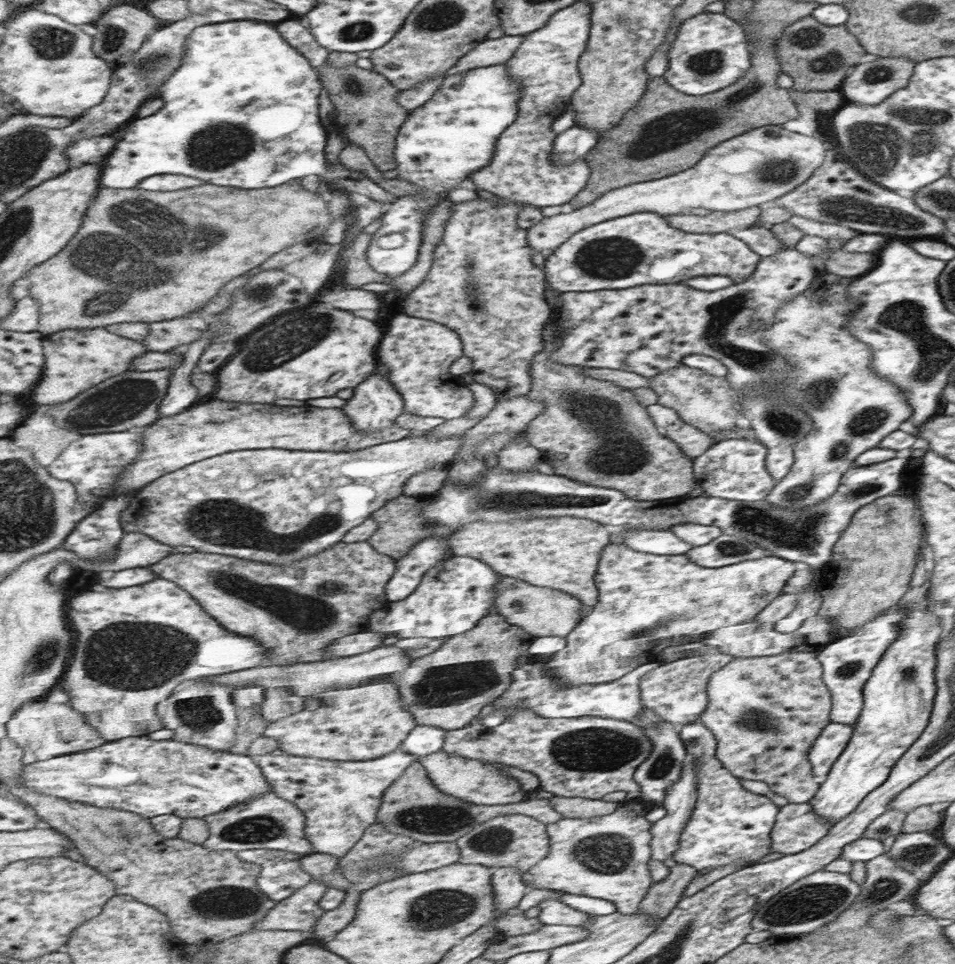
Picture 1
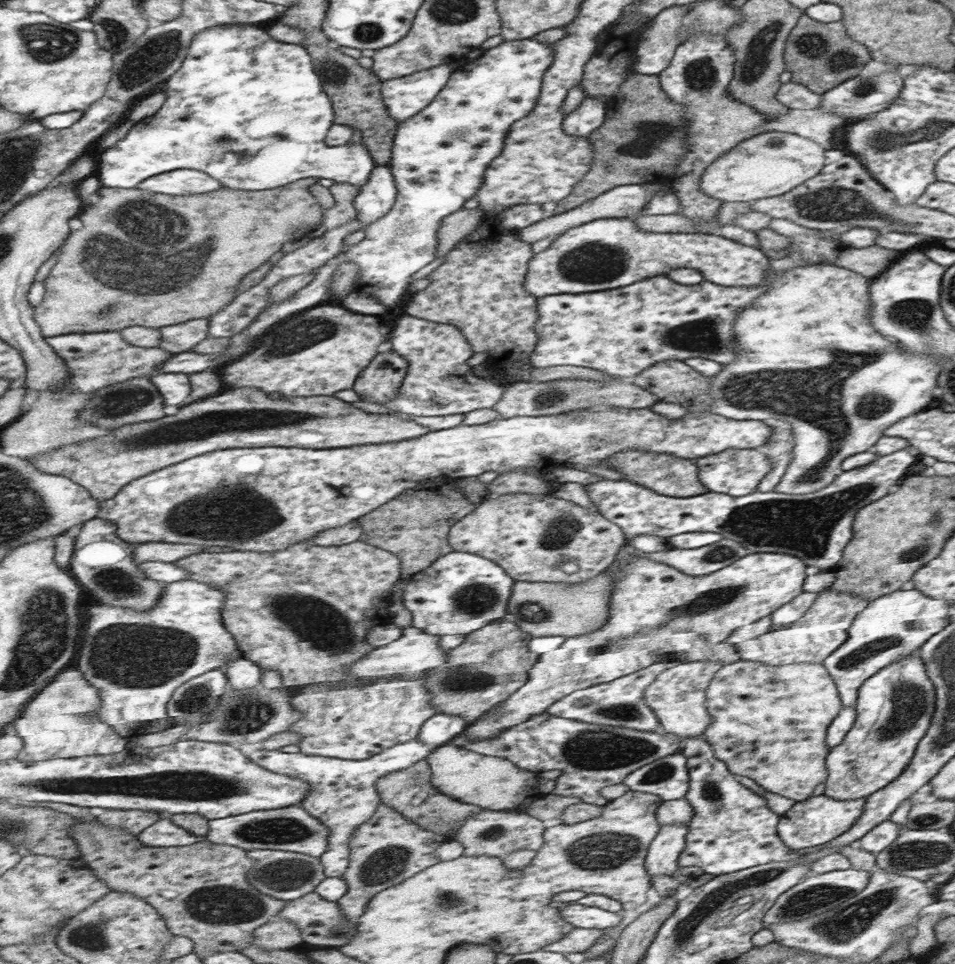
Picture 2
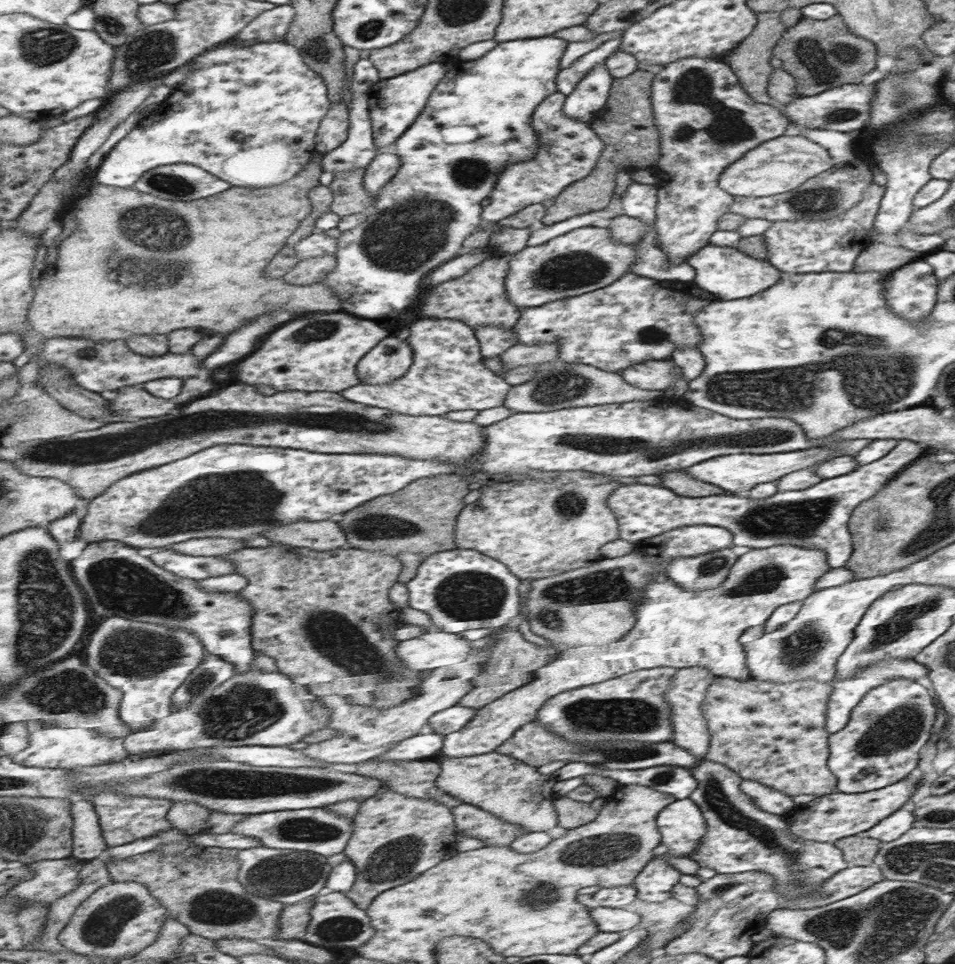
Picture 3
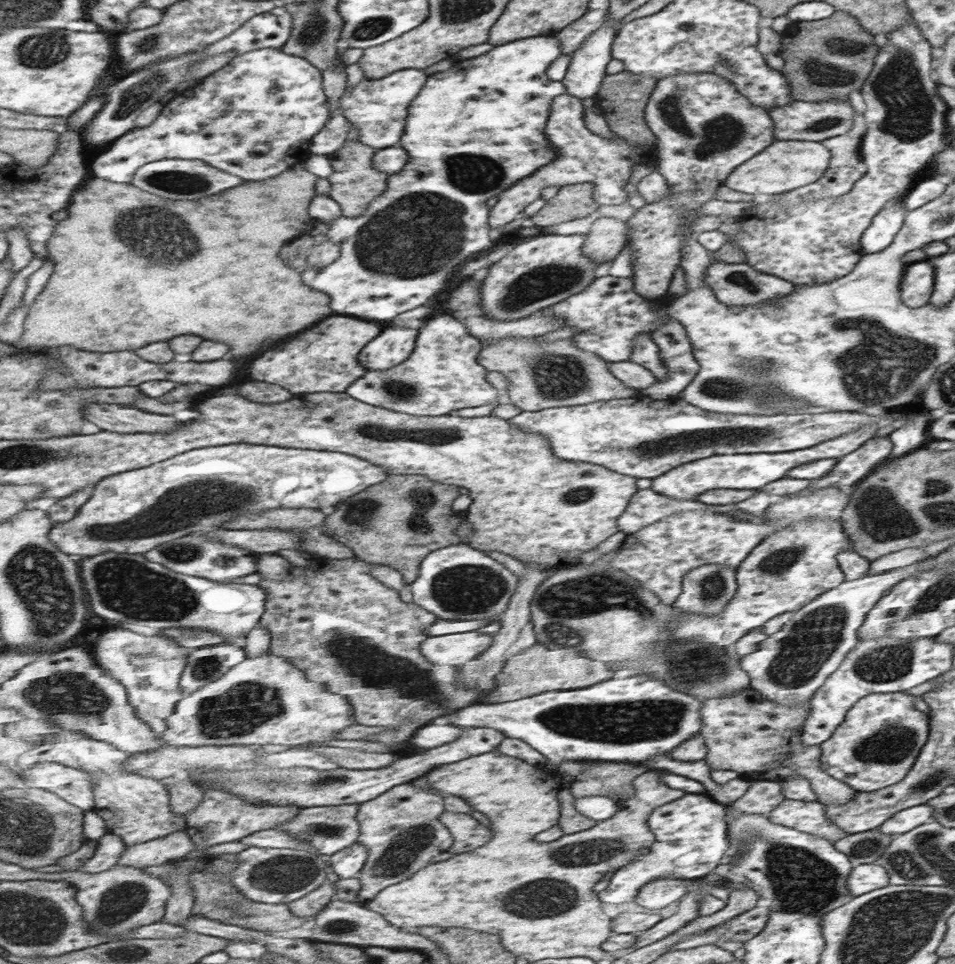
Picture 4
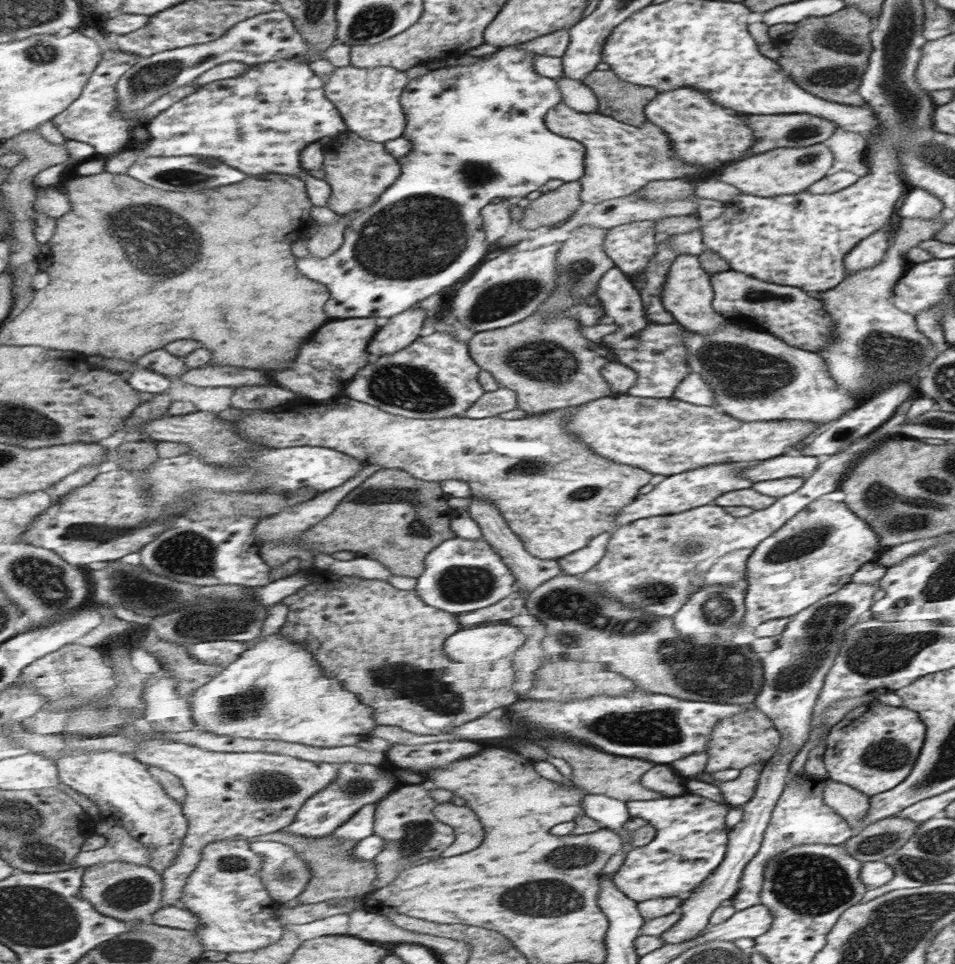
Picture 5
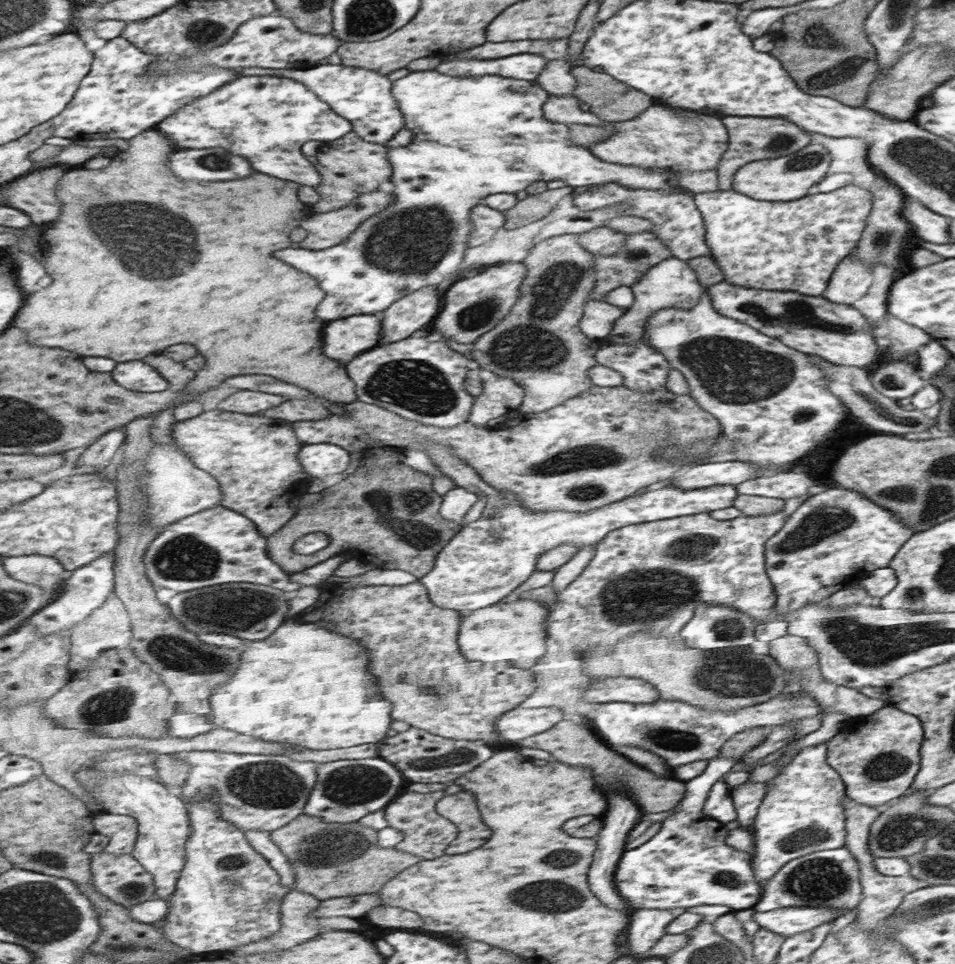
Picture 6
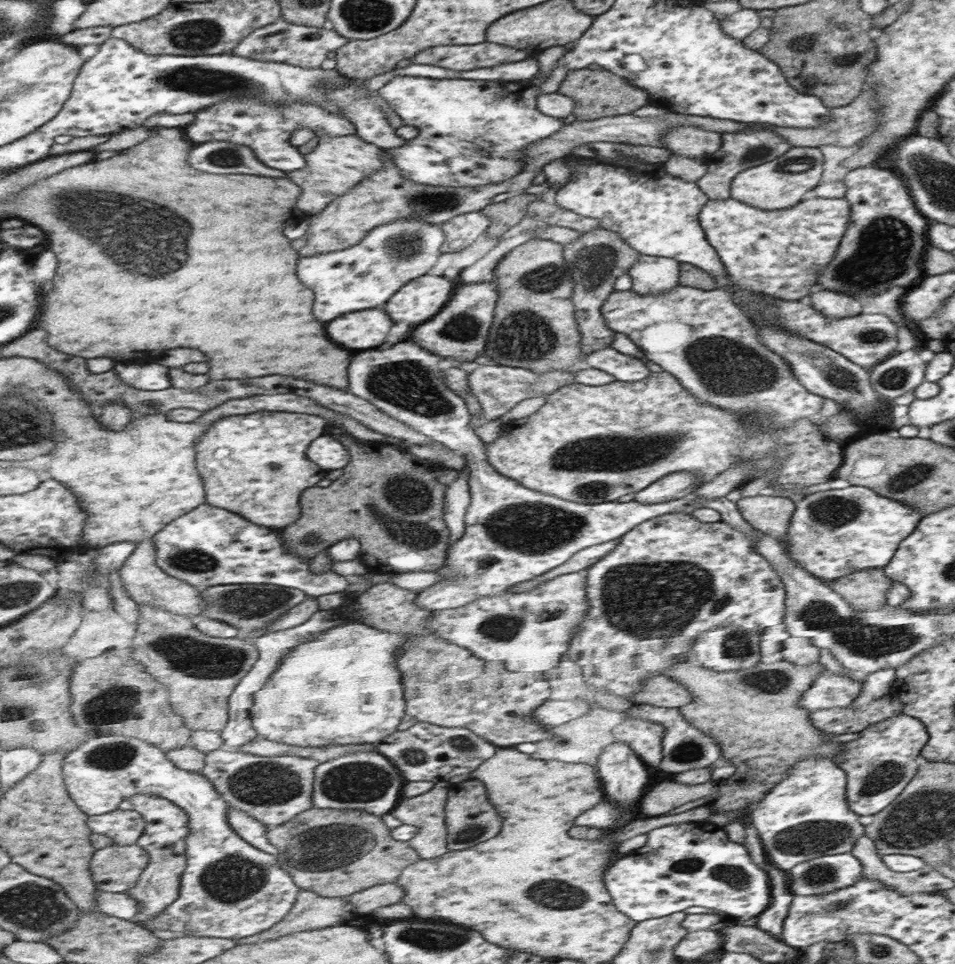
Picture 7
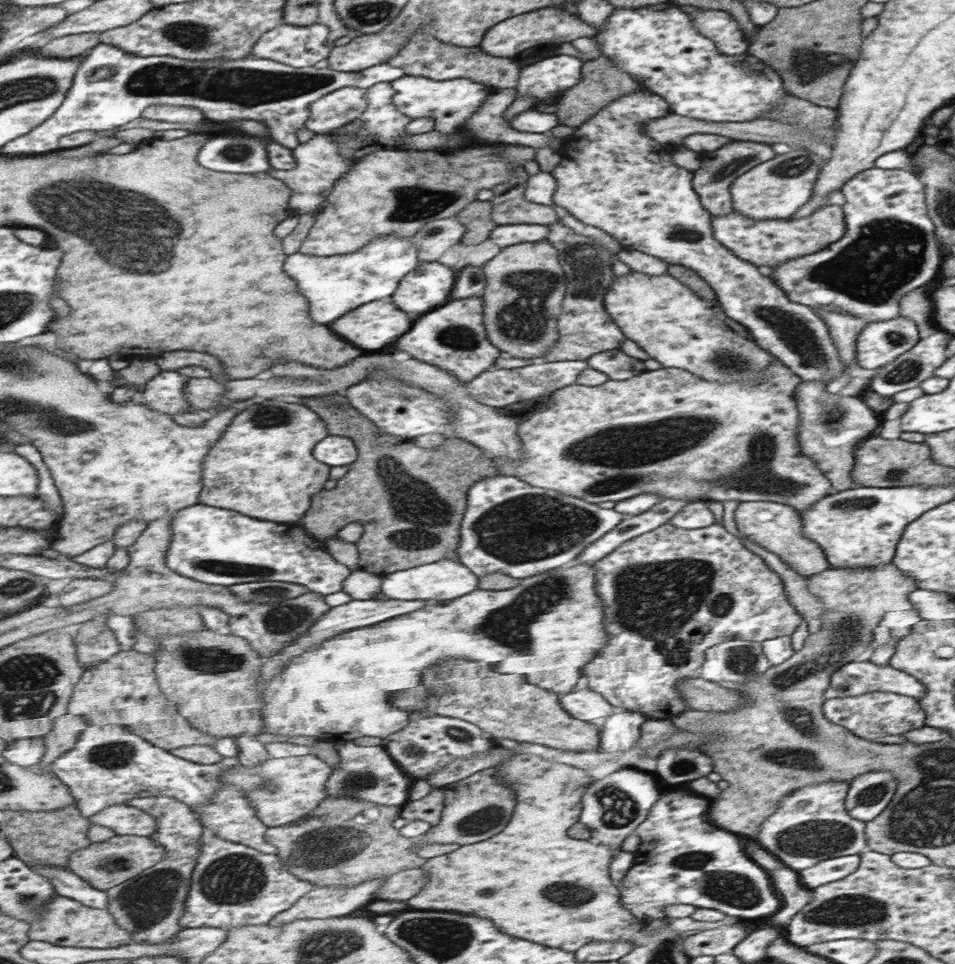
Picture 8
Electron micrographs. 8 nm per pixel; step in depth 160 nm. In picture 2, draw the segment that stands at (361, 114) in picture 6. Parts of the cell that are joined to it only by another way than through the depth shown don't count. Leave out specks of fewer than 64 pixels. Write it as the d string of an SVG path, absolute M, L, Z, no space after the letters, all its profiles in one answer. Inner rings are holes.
M456 62L440 64L407 76L380 81L380 97L387 103L388 113L392 115L395 122L407 121L422 108L425 108L436 94L445 86L449 75L458 67Z

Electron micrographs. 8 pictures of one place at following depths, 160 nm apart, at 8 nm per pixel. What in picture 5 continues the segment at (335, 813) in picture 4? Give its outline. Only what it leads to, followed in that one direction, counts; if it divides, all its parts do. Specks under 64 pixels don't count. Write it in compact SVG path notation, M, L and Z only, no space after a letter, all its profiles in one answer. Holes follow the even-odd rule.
M375 803L362 806L343 826L333 832L333 836L342 844L371 836L375 828L375 810Z

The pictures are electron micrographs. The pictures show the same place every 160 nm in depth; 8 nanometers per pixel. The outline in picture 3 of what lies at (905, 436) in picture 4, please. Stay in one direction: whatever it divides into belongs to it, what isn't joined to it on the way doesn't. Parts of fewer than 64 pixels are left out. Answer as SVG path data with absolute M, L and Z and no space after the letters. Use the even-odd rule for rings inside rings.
M899 440L899 444L887 452L885 456L878 458L875 462L870 462L871 466L859 466L849 473L845 473L839 476L834 476L833 478L826 478L819 481L816 485L810 486L808 489L803 490L789 490L789 491L779 491L769 498L747 498L745 494L743 495L733 495L733 494L718 494L717 496L705 496L701 498L687 498L685 495L678 495L676 492L669 490L663 486L651 486L646 484L633 483L633 485L620 484L609 496L608 496L608 506L612 509L613 514L616 515L616 522L619 524L619 538L621 540L627 541L635 545L635 543L644 540L644 538L651 538L661 533L668 532L669 530L680 529L681 526L719 526L732 534L732 545L742 546L746 549L756 549L756 548L767 548L774 547L775 545L790 544L802 547L815 547L816 549L821 549L822 553L825 553L826 562L830 568L844 567L850 557L852 556L852 533L848 530L848 522L851 518L852 510L857 506L857 502L861 502L863 498L869 498L871 494L875 494L889 478L895 476L889 476L889 474L897 474L901 468L905 468L909 462L913 462L915 458L919 458L923 446L921 444L915 444L915 442L909 442L909 440Z

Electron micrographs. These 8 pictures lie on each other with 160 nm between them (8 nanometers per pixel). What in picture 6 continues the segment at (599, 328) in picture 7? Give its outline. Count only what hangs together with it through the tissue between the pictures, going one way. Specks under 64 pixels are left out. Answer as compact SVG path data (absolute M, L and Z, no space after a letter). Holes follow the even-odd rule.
M643 231L642 233L628 234L627 242L623 250L619 250L617 254L611 254L611 256L601 256L601 254L593 255L593 259L596 260L597 278L596 285L593 286L591 293L588 294L587 300L599 300L603 301L604 296L611 290L619 288L619 286L627 286L632 288L635 286L635 282L653 266L657 265L657 262L661 260L667 260L671 257L671 251L665 247L661 241L659 241L652 232Z

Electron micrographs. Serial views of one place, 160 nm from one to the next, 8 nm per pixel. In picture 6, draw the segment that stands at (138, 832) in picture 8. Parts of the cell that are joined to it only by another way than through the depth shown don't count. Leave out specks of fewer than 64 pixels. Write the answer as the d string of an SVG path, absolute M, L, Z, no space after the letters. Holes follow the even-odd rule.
M103 812L94 817L96 832L110 838L104 850L108 853L131 854L138 841L138 820L134 816Z

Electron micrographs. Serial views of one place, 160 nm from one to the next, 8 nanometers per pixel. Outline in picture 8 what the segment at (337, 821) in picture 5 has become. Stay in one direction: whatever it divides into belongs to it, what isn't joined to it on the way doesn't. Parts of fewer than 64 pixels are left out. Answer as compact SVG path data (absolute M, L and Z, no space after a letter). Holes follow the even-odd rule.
M347 741L341 744L339 750L341 763L333 768L332 777L328 782L327 798L353 798L353 800L361 800L361 802L371 802L383 806L402 806L405 803L410 784L413 778L410 778L401 770L386 754L380 746L358 746Z

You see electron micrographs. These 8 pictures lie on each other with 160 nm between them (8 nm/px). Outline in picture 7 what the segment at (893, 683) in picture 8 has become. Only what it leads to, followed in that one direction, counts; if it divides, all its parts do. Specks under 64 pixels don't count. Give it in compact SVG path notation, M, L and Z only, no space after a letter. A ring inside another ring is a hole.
M825 670L801 695L798 705L810 713L817 709L846 707L860 694L863 684L847 677L847 675Z

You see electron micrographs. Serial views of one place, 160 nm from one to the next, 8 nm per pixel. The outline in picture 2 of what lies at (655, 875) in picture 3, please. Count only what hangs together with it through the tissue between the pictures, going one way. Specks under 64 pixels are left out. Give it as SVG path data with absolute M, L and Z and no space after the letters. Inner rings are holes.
M688 823L664 824L648 846L644 866L649 877L671 876L678 869L680 852L686 845Z

